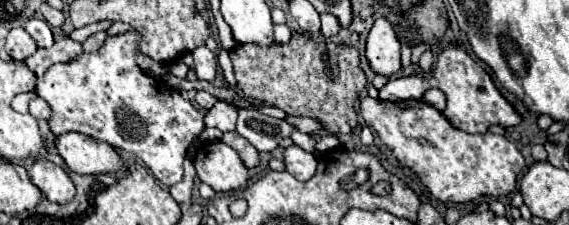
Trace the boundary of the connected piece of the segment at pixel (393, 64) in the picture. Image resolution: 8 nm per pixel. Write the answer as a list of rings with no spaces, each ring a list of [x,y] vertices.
[[[377,18],[367,36],[367,60],[383,76],[393,76],[401,70],[401,44],[385,18]]]

